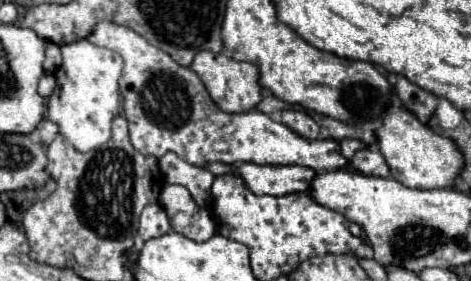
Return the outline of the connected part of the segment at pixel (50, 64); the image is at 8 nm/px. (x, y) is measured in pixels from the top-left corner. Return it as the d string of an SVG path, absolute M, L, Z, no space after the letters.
M50 43L50 45L46 47L44 69L52 73L52 71L56 71L56 69L60 67L60 63L62 63L62 57L60 57L60 47L58 47L58 45L54 45L54 43Z

